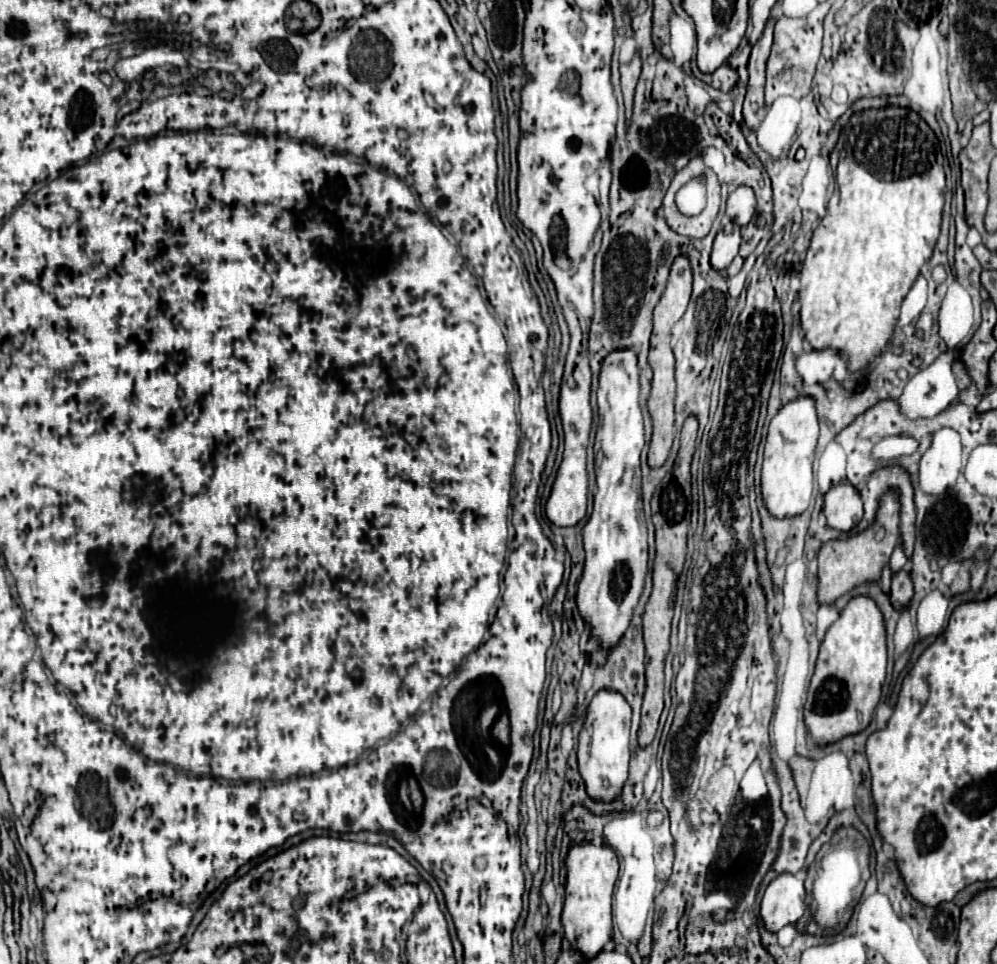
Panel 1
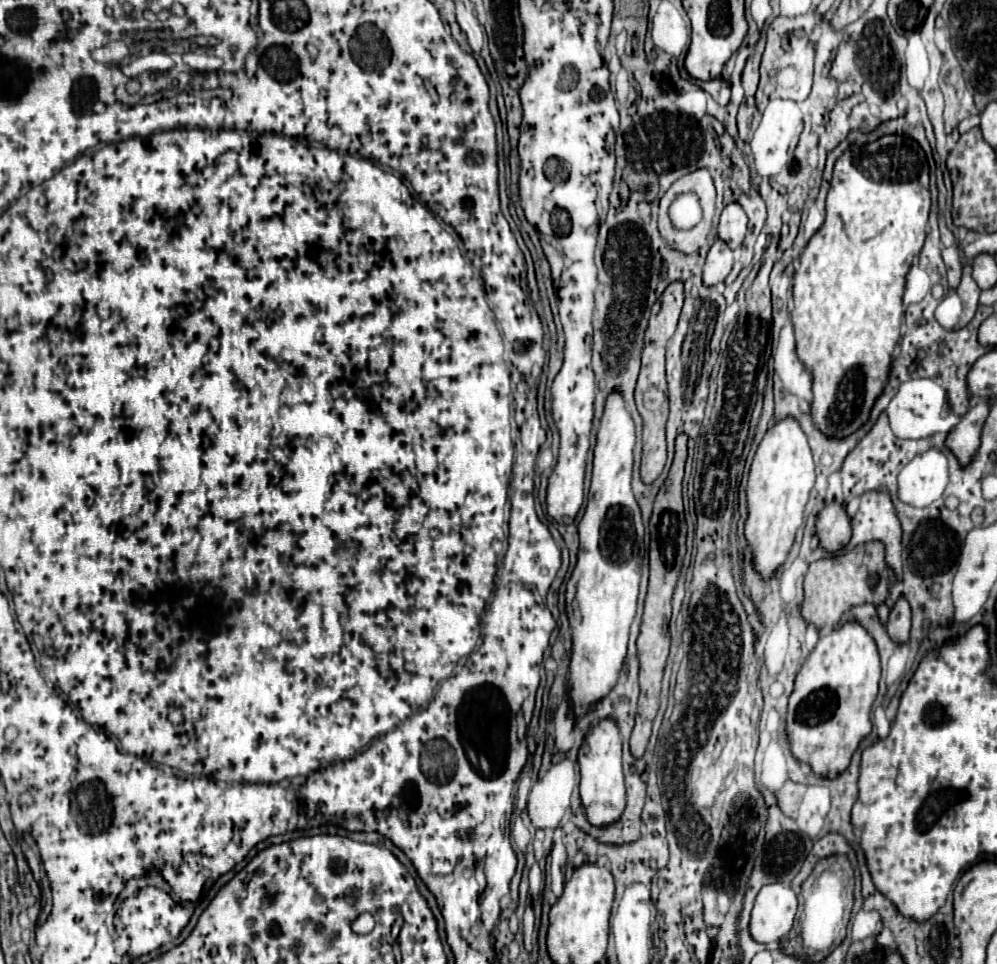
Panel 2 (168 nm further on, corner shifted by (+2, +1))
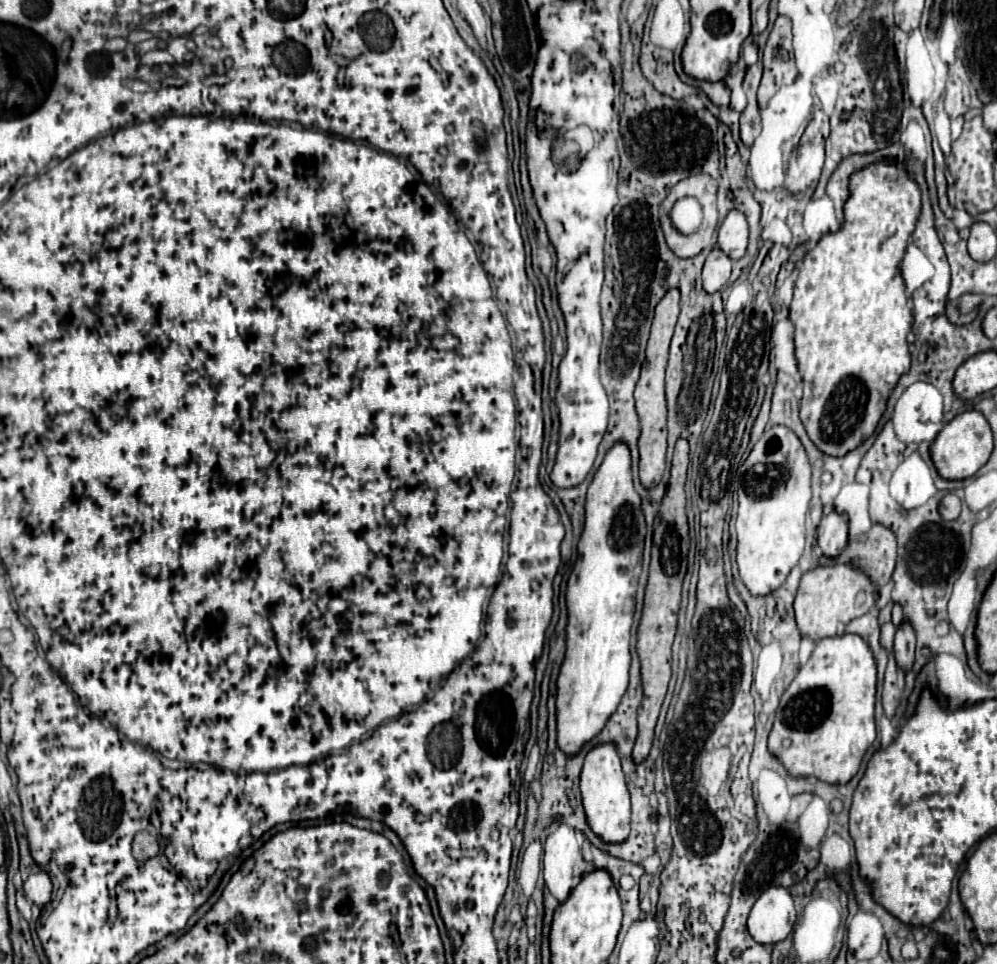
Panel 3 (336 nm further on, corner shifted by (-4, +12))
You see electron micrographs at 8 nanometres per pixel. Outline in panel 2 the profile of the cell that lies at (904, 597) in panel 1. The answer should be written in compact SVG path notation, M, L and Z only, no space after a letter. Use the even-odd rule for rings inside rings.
M900 596L890 610L888 622L886 622L888 634L894 642L906 642L910 634L910 604L904 596Z

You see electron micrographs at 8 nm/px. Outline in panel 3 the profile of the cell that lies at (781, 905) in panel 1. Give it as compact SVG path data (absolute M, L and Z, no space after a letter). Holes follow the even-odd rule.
M784 887L766 889L748 917L748 933L756 943L776 945L786 939L796 921L794 899Z

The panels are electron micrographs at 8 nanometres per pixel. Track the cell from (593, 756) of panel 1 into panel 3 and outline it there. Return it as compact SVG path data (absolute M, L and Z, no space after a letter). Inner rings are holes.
M612 743L594 747L582 767L580 777L580 791L584 813L588 819L590 829L604 841L604 843L622 843L630 835L630 795L626 787L626 777L620 767L620 757Z

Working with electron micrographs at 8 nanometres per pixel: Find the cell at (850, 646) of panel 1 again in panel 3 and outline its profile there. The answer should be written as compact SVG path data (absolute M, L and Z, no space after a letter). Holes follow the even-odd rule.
M860 635L822 639L816 643L812 657L798 671L798 675L794 677L794 681L780 699L768 739L770 753L794 777L816 777L830 785L848 783L858 773L864 753L876 739L874 701L876 701L876 663L866 641Z

